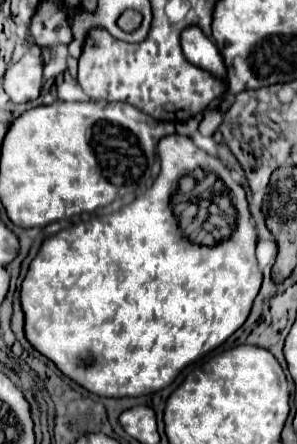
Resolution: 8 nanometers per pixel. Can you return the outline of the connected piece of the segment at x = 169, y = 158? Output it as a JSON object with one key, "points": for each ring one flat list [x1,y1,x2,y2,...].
{"points":[[177,133,167,135,159,141,159,155,161,155,161,173,159,173,157,181,143,195,139,195,133,203,125,205,117,213,93,217,87,223,73,225,69,229,59,231,57,235,47,237,43,241,37,257,29,265,29,273,27,273,27,277,23,281,23,289,21,289,21,307,25,311,25,335,27,335,29,343,39,353,43,353,47,359,51,359,61,369,63,375,67,375,69,379,77,381,87,391,101,395,101,397,139,397,143,393,145,395,155,393,155,391,167,387,169,383,173,383,173,379,179,375,179,371,183,367,201,359,205,353,213,351,217,345,221,345,229,335,233,335,233,331,237,331,245,323,245,319,249,317,253,299,257,297,257,293,261,289,261,281,263,281,263,275,257,267,257,257,253,255,253,247,255,247,253,241,255,241,257,233,255,233,255,227,251,225,247,197,245,197,243,187,231,179,229,169,223,167,223,163,219,159,215,159,213,155,199,149,191,137,177,135]]}

